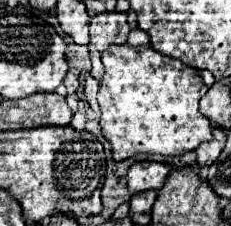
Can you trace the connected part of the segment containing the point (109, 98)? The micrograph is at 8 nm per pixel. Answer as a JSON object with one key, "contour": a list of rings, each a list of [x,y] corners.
{"contour":[[[110,45],[102,53],[106,67],[100,79],[100,127],[112,143],[116,161],[134,157],[136,153],[182,155],[212,139],[212,125],[198,111],[198,101],[208,91],[198,69],[184,65],[178,59],[154,51],[150,45]]]}

